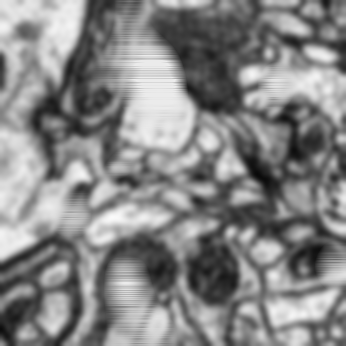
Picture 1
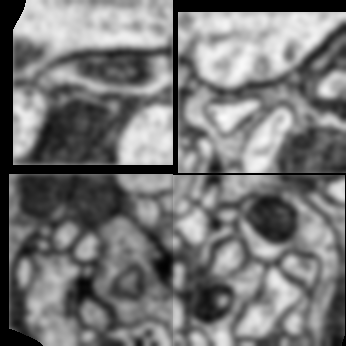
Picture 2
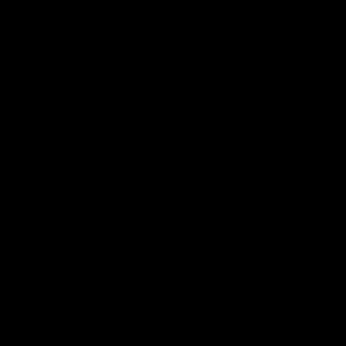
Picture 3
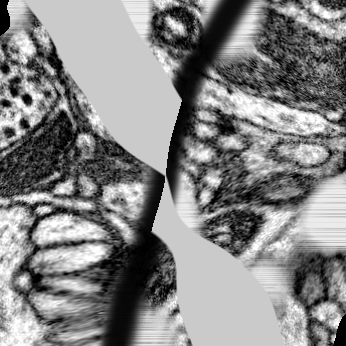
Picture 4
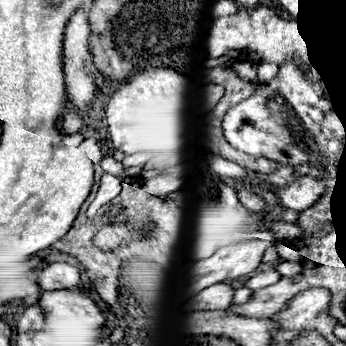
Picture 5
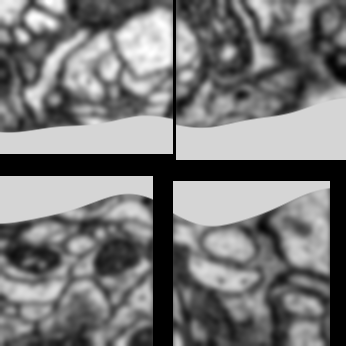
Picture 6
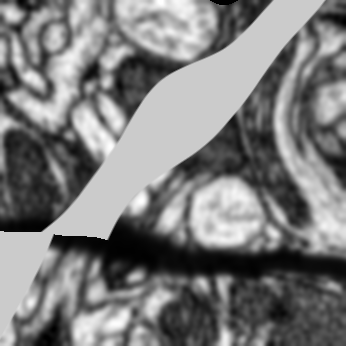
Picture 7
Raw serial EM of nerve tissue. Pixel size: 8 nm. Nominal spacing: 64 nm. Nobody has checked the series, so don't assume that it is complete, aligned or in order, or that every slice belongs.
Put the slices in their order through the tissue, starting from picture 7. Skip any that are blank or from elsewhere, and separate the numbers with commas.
7, 4, 6, 1, 2, 5

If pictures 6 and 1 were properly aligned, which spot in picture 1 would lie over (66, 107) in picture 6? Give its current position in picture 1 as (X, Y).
(252, 182)

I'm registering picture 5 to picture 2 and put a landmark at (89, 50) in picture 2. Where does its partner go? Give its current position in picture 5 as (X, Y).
(52, 22)

